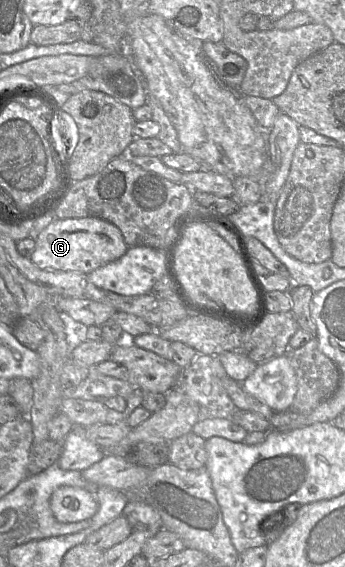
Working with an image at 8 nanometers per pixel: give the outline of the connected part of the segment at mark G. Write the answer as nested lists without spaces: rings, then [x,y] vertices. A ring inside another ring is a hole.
[[[97,217],[56,218],[38,234],[30,260],[41,269],[89,274],[121,258],[127,249],[122,232],[109,221]]]

